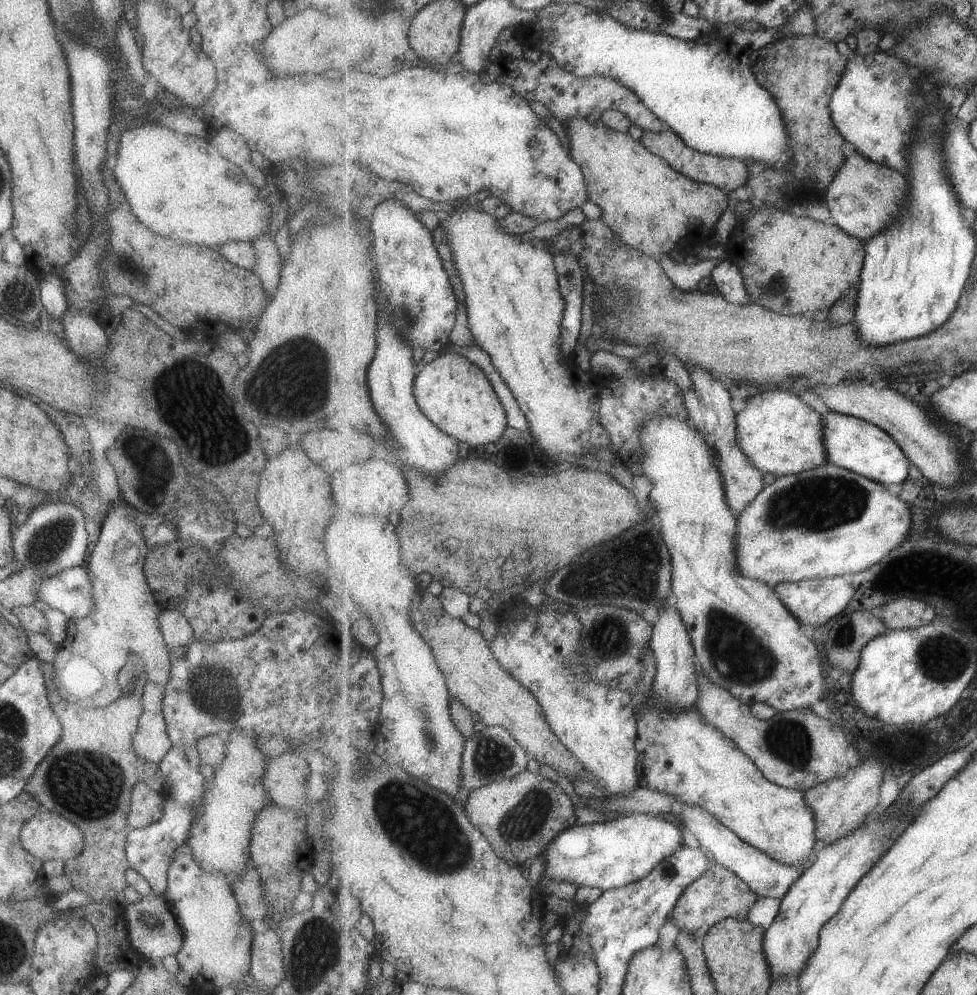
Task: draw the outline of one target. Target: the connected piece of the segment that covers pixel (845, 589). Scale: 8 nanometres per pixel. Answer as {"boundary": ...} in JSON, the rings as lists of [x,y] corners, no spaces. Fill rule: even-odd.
{"boundary":[[[848,575],[800,580],[796,583],[781,583],[775,589],[785,606],[799,618],[801,624],[812,626],[822,626],[833,616],[841,615],[841,612],[849,606],[849,600],[853,600],[853,596],[857,592],[857,588],[851,584]]]}

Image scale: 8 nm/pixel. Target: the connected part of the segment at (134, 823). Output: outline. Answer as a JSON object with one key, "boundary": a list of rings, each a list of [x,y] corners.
{"boundary":[[[146,783],[135,784],[130,795],[130,810],[126,822],[128,828],[147,826],[161,818],[163,798]]]}

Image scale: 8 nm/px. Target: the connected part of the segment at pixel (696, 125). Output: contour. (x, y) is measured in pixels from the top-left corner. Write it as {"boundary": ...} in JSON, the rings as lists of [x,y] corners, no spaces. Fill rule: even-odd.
{"boundary":[[[558,3],[549,4],[542,8],[537,14],[537,18],[531,24],[518,26],[514,30],[514,38],[517,39],[522,46],[533,47],[541,53],[551,54],[553,60],[557,60],[557,64],[561,64],[561,68],[565,68],[567,72],[573,72],[581,78],[587,76],[613,76],[615,80],[621,80],[621,84],[625,84],[629,90],[633,90],[660,117],[665,124],[668,124],[673,132],[677,133],[691,148],[697,149],[705,154],[713,154],[717,156],[725,156],[725,158],[739,158],[739,160],[759,160],[763,164],[769,164],[769,168],[787,168],[793,160],[793,147],[791,138],[789,138],[788,126],[783,122],[783,114],[781,114],[780,104],[777,104],[776,96],[769,92],[768,88],[760,83],[756,73],[751,70],[751,62],[747,49],[737,45],[732,40],[721,38],[719,33],[713,34],[703,33],[699,38],[678,39],[671,35],[665,35],[652,28],[631,28],[623,24],[619,19],[603,10],[587,8],[579,3]]]}

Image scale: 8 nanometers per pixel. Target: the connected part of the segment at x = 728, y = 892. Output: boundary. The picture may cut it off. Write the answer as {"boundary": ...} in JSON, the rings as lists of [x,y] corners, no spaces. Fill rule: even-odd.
{"boundary":[[[714,862],[701,878],[697,878],[688,886],[669,920],[679,931],[685,930],[696,938],[704,939],[720,920],[729,917],[748,920],[749,912],[759,898],[760,896],[757,896],[757,893],[749,888],[749,884],[741,880],[737,874],[726,866]]]}

